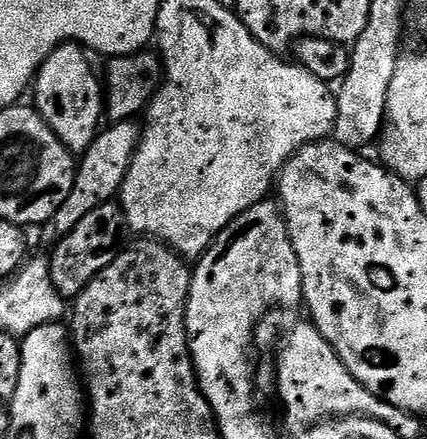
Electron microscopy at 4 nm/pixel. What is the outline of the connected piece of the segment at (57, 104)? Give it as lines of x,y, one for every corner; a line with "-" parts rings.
63,43
39,66
39,73
33,80
35,110
72,153
89,149
101,130
99,118
102,120
105,115
105,87
100,80
99,83
95,80
95,71
86,54
88,52
80,44

